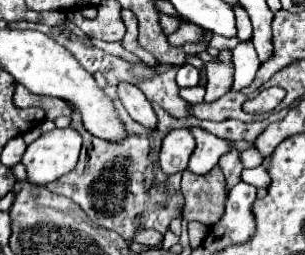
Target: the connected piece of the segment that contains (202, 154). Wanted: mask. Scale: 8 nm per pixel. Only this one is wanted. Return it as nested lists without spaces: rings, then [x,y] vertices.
[[[191,127],[189,129],[197,141],[191,157],[189,157],[189,171],[197,173],[197,175],[205,175],[207,171],[211,171],[219,157],[225,155],[227,151],[245,151],[245,149],[253,149],[255,145],[249,141],[229,141],[229,139],[221,139],[201,127]]]

